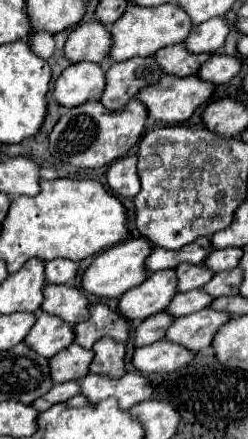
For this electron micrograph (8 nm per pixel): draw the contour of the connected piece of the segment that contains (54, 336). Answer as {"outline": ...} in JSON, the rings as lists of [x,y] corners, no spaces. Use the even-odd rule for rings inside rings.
{"outline":[[[38,313],[36,323],[28,331],[24,343],[42,357],[52,357],[58,351],[66,349],[74,341],[72,325],[62,319],[52,319],[50,315]]]}

